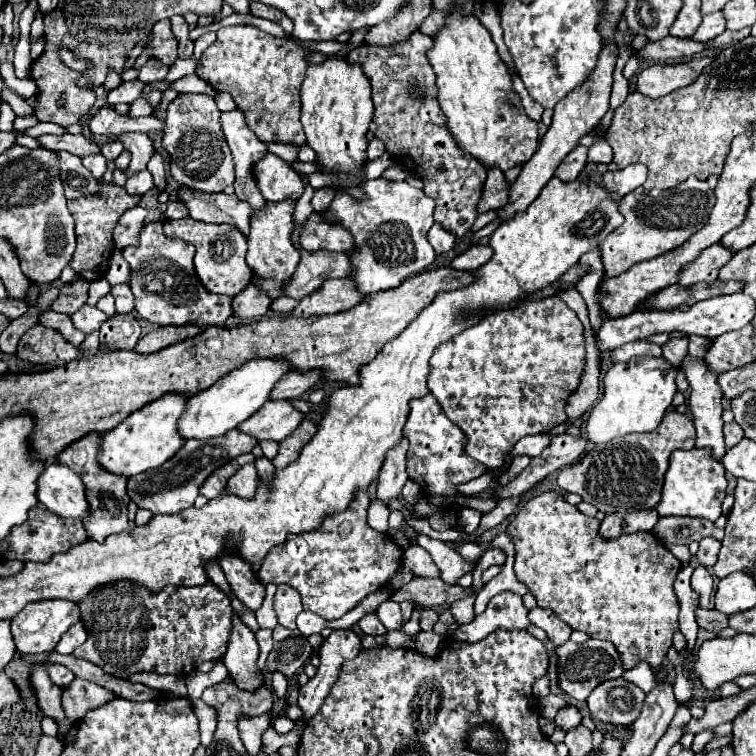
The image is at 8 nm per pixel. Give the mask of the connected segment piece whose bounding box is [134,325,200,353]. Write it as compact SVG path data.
M166 325L166 327L158 327L154 331L150 331L148 335L144 335L134 351L138 353L156 353L158 349L164 349L172 343L178 343L178 341L184 341L188 337L194 337L196 333L200 333L200 327L198 325Z

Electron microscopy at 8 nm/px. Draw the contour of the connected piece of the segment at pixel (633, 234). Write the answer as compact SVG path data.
M688 177L682 185L670 191L646 191L644 187L634 189L634 193L622 197L618 203L618 209L624 215L624 223L600 243L604 275L616 277L638 261L646 261L680 247L684 241L688 241L688 237L692 237L700 227L706 225L712 205L712 189L706 181L700 181L696 177Z

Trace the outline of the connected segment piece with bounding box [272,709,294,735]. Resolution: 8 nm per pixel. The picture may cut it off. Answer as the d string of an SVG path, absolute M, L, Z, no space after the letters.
M284 709L284 711L282 711L282 715L278 715L278 717L274 719L274 723L272 723L272 727L276 729L276 733L280 733L280 735L288 733L288 731L294 727L294 721L292 721L292 719L288 719L284 713L286 713L286 709Z

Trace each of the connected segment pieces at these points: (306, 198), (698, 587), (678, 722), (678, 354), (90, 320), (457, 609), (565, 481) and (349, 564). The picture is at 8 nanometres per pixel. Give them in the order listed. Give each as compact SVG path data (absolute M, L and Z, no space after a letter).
M299 173L302 182L305 184L305 188L302 196L298 199L296 203L296 227L302 225L302 221L306 221L312 213L312 207L310 207L310 199L314 194L314 189L310 186L308 182L308 175L304 173Z
M700 565L700 567L694 569L692 589L696 593L700 593L700 605L710 607L710 595L712 595L712 589L714 589L714 579L712 579L712 573L708 571L708 567Z
M680 705L678 711L676 711L676 715L674 715L674 719L672 719L672 723L670 723L670 727L672 727L672 729L682 727L682 725L686 725L688 721L690 721L690 709L688 709L686 705Z
M682 337L682 339L670 339L666 345L662 345L662 351L664 351L664 359L672 365L672 367L680 367L686 353L688 353L688 339Z
M84 303L76 313L70 315L72 317L72 323L74 327L78 327L80 331L84 333L92 333L96 329L100 329L100 325L106 321L106 315L98 309L98 307L92 307L88 303Z
M471 595L470 597L460 599L460 601L454 601L450 605L450 613L456 619L456 623L468 623L470 619L474 619L475 612L472 609L472 603L475 602L475 598L476 595Z
M674 409L666 413L658 429L644 433L644 435L630 435L618 437L606 445L596 445L586 457L576 463L560 469L558 485L562 491L578 493L586 503L592 503L602 513L616 513L616 511L630 511L630 509L652 509L660 501L660 491L664 483L664 473L668 469L668 457L676 449L692 449L694 447L694 421L688 415L682 415Z
M358 491L346 511L326 517L314 533L290 537L278 549L272 549L256 573L260 583L288 583L302 595L304 609L328 621L342 617L358 605L362 597L388 585L390 577L402 567L404 549L388 533L380 533L366 523L368 493Z

